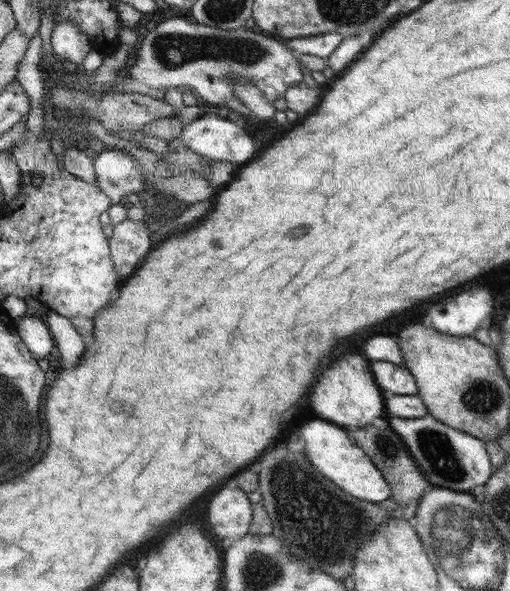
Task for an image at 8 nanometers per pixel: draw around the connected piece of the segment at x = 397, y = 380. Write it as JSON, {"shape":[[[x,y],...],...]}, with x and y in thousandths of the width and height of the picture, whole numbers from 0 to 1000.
{"shape":[[[725,609],[731,633],[747,657],[771,667],[814,670],[822,665],[822,650],[814,636],[794,619],[778,619],[767,613]]]}

